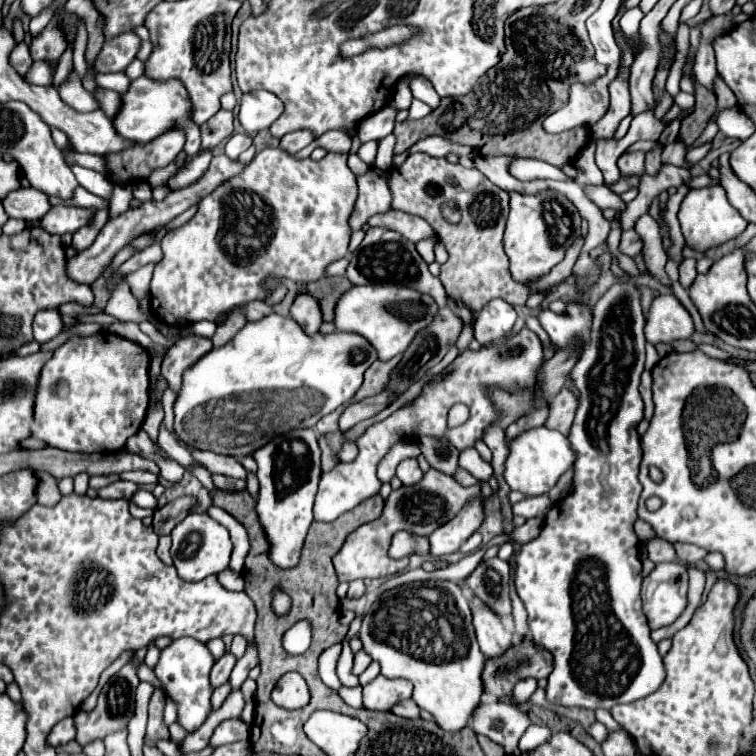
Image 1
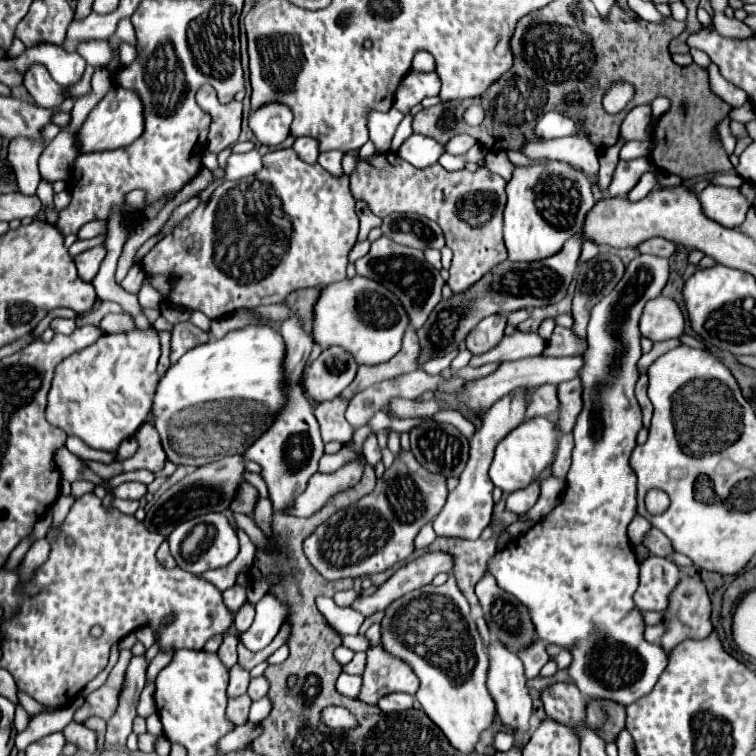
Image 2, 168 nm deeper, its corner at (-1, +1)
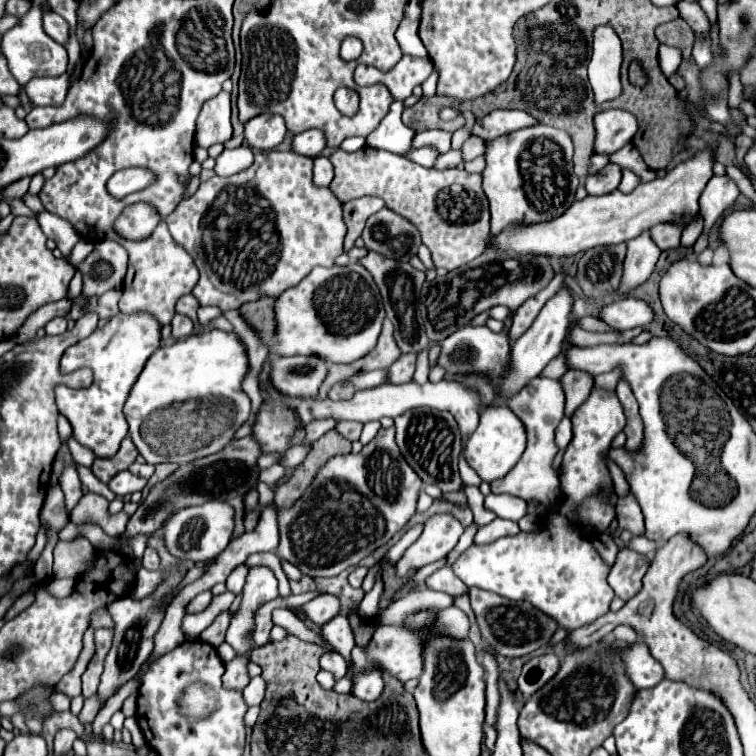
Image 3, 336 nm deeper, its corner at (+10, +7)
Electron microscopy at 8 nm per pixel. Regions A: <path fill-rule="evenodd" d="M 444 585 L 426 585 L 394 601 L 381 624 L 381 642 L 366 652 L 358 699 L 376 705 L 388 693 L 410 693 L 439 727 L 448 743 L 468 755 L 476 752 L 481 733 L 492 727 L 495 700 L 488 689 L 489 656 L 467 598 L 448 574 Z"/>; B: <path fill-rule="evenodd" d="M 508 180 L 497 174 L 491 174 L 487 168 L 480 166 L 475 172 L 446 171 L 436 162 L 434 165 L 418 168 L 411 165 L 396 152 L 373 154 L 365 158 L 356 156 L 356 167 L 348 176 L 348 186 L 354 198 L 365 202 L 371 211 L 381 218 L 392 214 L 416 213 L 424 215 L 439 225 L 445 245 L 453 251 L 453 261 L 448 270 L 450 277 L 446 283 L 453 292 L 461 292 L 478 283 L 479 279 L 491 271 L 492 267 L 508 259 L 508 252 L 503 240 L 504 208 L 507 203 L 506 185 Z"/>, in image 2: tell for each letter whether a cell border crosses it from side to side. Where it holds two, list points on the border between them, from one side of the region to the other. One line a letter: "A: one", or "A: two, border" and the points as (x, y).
A: two, border (381, 642), (392, 654), (404, 659), (419, 679), (418, 689), (413, 695)
B: one

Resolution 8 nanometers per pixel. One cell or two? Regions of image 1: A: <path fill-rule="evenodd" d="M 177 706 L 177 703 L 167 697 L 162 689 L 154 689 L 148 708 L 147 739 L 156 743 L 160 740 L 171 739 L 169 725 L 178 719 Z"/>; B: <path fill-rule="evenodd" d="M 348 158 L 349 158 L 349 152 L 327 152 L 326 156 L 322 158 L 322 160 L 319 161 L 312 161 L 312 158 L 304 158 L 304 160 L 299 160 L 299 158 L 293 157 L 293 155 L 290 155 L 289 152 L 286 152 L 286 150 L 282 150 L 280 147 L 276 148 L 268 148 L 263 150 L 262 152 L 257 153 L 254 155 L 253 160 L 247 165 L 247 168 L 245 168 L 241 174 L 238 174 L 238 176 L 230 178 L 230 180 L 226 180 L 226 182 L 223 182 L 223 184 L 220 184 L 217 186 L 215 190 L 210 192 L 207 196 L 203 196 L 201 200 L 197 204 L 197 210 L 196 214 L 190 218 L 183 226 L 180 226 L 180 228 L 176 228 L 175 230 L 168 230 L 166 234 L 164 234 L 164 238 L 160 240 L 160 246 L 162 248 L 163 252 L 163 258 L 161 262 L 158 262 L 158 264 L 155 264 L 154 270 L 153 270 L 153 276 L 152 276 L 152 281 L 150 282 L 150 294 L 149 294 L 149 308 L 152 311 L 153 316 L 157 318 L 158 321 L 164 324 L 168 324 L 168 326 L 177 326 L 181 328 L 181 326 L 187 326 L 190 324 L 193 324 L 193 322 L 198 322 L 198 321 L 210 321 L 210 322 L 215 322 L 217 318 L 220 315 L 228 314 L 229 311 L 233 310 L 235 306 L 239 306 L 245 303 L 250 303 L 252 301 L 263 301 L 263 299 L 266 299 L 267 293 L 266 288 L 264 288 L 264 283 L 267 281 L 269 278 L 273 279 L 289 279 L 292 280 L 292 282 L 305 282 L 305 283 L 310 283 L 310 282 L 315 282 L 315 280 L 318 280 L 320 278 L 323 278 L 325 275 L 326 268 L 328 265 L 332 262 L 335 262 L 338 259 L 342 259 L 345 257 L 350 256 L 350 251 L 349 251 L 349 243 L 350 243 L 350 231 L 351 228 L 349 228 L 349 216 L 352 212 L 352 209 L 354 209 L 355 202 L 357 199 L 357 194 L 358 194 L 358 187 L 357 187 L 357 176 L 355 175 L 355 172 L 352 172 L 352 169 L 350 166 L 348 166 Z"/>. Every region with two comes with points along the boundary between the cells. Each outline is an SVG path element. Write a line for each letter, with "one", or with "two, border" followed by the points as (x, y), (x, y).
A: two, border (166, 696), (163, 705), (163, 721), (168, 727)
B: one

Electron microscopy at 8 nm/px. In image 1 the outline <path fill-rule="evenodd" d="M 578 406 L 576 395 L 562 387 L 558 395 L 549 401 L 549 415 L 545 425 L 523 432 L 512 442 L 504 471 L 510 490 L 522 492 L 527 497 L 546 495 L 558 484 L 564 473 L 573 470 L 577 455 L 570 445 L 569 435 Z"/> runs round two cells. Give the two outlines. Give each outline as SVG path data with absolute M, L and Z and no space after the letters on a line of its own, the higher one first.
M562 387L557 396L549 401L549 415L545 422L546 428L558 430L563 436L569 437L579 399L568 388Z
M531 428L518 436L509 447L506 457L504 478L510 490L522 492L524 496L535 497L548 494L562 475L573 470L577 455L570 445L570 439L562 432L546 428Z

